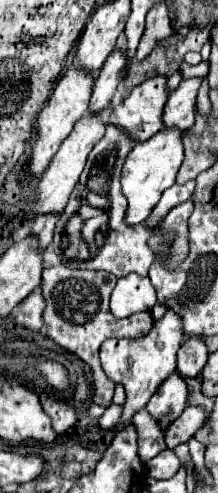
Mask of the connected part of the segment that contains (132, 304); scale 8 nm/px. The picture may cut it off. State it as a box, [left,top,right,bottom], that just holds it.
[111,273,157,319]

